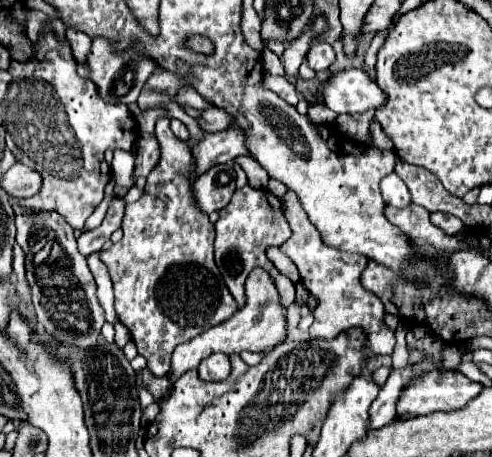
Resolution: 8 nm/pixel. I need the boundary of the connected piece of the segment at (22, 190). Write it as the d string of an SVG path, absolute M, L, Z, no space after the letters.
M18 162L2 176L2 188L12 198L30 198L42 190L42 176Z

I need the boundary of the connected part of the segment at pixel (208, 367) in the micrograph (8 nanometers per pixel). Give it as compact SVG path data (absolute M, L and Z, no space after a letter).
M214 354L208 356L206 360L202 360L202 364L198 366L198 372L202 376L202 380L226 380L230 376L230 358L226 354Z

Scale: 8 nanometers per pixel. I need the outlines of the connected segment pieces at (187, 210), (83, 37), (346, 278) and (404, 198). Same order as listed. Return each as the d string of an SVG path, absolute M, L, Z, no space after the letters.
M167 117L157 119L154 135L160 144L160 160L146 178L144 196L126 206L122 220L124 238L118 244L112 244L110 250L100 252L100 258L108 266L114 282L116 314L120 322L130 330L130 336L138 346L138 354L148 360L150 372L156 376L166 376L170 372L170 356L174 348L232 318L238 312L238 304L222 282L214 262L214 224L208 220L208 214L198 208L194 198L194 154L184 140L172 134Z
M73 27L66 28L66 39L72 46L72 52L74 52L74 58L78 62L84 62L88 52L90 52L90 46L92 46L92 40L88 36L80 31L76 31Z
M288 190L286 196L282 198L282 210L290 222L292 236L280 246L280 250L296 264L302 284L318 300L314 308L314 324L310 326L310 336L332 340L340 332L358 326L366 332L368 344L374 354L392 354L396 340L394 340L394 332L384 324L384 316L386 316L384 304L376 294L368 292L360 284L360 274L368 266L368 258L326 246L318 230L310 224L298 196L292 190Z
M394 172L380 182L380 190L382 190L382 196L384 196L386 204L390 204L390 206L408 208L412 204L410 190L406 188L406 184Z

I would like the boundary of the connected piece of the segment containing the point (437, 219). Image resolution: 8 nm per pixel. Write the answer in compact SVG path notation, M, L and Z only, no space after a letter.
M432 212L432 214L430 214L430 220L432 220L434 226L438 226L440 230L444 230L444 232L450 234L450 236L464 228L464 224L462 224L460 218L456 218L456 216L452 216L452 214L446 214L446 212L444 212L444 214L442 214L442 212Z

